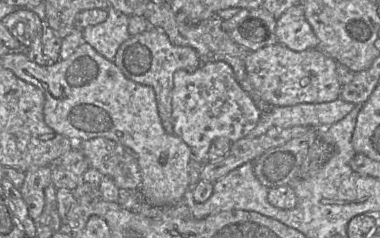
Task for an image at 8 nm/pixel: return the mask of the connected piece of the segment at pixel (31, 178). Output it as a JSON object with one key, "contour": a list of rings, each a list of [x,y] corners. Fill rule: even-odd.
{"contour":[[[49,165],[31,168],[25,172],[25,175],[26,177],[20,192],[27,204],[30,217],[36,220],[44,209],[44,190],[52,183],[52,168]]]}

